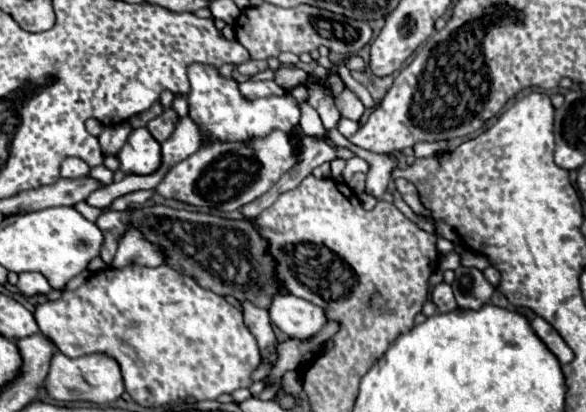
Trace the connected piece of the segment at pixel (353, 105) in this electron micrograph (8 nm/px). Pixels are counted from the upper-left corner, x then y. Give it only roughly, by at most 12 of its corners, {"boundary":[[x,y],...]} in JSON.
{"boundary":[[349,89],[335,99],[343,117],[359,121],[361,103]]}

